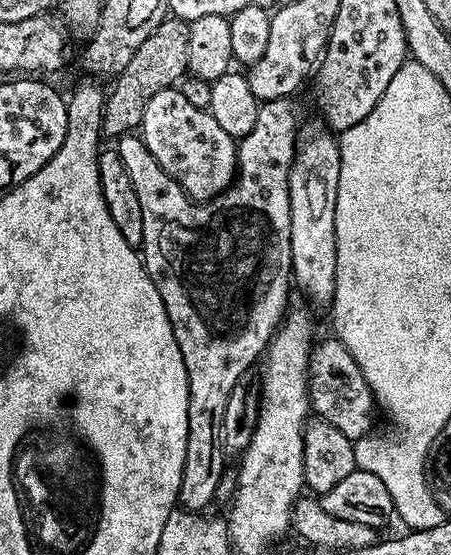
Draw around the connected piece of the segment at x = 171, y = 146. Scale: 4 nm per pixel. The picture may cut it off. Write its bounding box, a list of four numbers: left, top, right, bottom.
[140,87,238,201]

